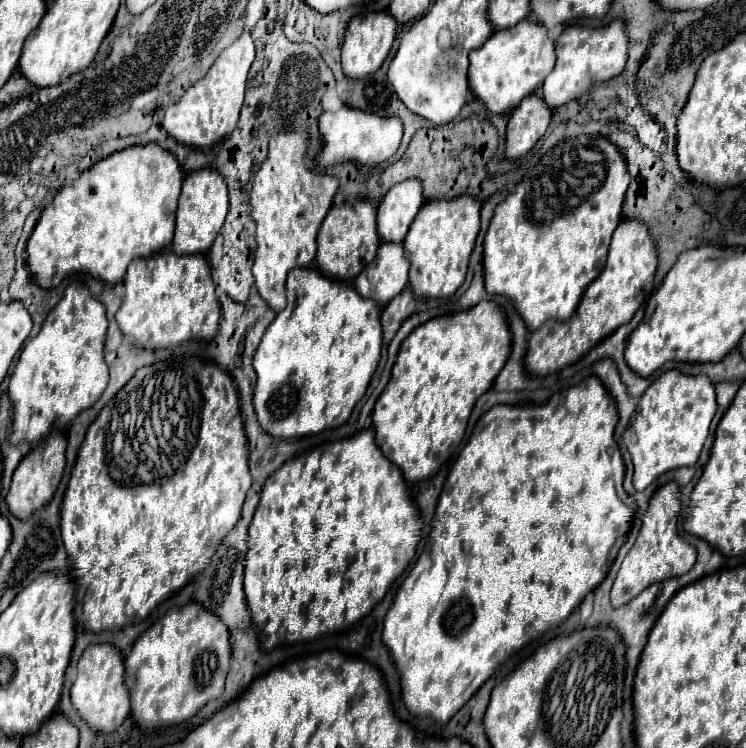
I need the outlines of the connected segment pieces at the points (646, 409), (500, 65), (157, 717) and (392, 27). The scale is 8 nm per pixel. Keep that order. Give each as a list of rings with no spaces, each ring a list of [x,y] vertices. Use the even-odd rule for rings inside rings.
[[[668,370],[650,384],[638,402],[630,428],[624,432],[624,442],[634,462],[634,488],[644,490],[656,476],[668,470],[694,466],[714,414],[716,394],[708,376],[686,376],[678,370]]]
[[[526,18],[514,28],[494,32],[490,40],[486,40],[486,46],[470,52],[468,84],[490,112],[504,114],[542,86],[544,78],[554,68],[554,60],[554,42],[548,38],[548,28],[538,20]]]
[[[190,602],[166,612],[134,642],[134,648],[126,658],[126,670],[136,670],[128,674],[128,686],[132,694],[132,716],[136,724],[142,730],[154,730],[168,724],[180,724],[192,718],[210,700],[222,696],[228,668],[230,634],[218,616],[210,614],[200,602]]]
[[[368,12],[368,14],[360,14],[356,18],[350,20],[348,28],[346,28],[346,36],[344,36],[344,44],[342,44],[342,68],[344,74],[348,78],[364,78],[374,74],[384,58],[388,56],[394,38],[396,38],[396,30],[398,30],[398,22],[390,12]]]

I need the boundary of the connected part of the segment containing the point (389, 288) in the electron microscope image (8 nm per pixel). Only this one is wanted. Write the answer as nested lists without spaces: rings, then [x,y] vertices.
[[[384,242],[378,248],[374,264],[366,266],[356,278],[356,290],[374,300],[378,306],[386,306],[408,286],[410,262],[404,254],[402,244]]]

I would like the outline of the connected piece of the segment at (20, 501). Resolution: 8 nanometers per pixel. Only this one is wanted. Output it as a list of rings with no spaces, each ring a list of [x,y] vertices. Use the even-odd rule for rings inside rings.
[[[58,432],[58,434],[50,434],[50,438],[42,440],[42,444],[34,446],[30,454],[26,454],[20,462],[20,466],[16,468],[14,476],[12,476],[12,486],[10,486],[10,492],[6,496],[6,504],[10,508],[10,512],[16,516],[16,518],[28,518],[34,510],[42,508],[44,504],[50,502],[54,490],[58,488],[60,484],[60,478],[62,478],[62,472],[64,472],[64,464],[66,464],[66,436],[64,432]]]

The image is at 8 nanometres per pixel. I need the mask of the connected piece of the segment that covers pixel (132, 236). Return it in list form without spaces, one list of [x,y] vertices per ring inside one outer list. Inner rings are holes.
[[[138,144],[138,146],[130,146],[130,148],[124,148],[120,152],[114,152],[110,154],[108,158],[96,162],[92,168],[88,168],[86,172],[80,174],[80,178],[70,184],[70,186],[64,186],[58,190],[56,198],[52,200],[52,204],[42,212],[40,216],[40,222],[36,224],[30,240],[28,240],[28,268],[30,272],[34,274],[34,278],[38,280],[38,284],[42,288],[52,288],[52,286],[58,286],[60,280],[68,274],[68,272],[88,272],[92,274],[94,278],[100,278],[108,284],[116,284],[120,280],[124,280],[124,274],[126,274],[126,268],[128,264],[134,260],[134,258],[144,258],[144,256],[150,256],[154,252],[160,252],[164,248],[168,248],[172,244],[172,236],[174,236],[174,218],[176,218],[176,206],[178,206],[178,196],[180,196],[180,188],[182,188],[182,180],[184,180],[184,172],[178,164],[178,160],[164,148],[160,148],[158,144]]]

